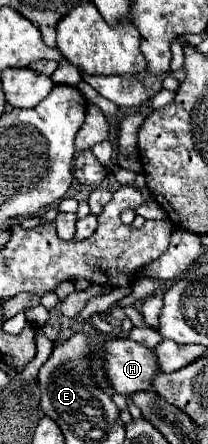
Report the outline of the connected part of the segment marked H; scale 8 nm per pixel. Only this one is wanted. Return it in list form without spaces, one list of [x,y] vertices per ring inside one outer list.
[[[115,338],[105,344],[105,370],[111,386],[121,394],[149,390],[153,378],[161,372],[153,350],[131,342],[131,338]]]

